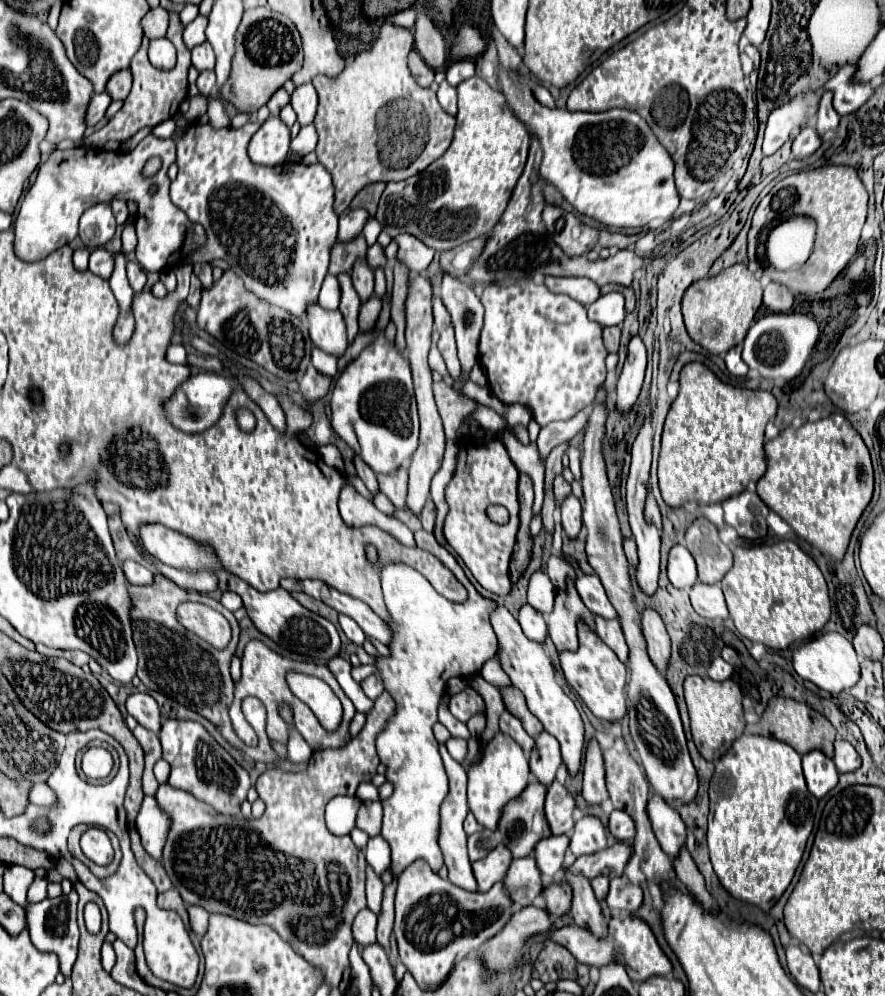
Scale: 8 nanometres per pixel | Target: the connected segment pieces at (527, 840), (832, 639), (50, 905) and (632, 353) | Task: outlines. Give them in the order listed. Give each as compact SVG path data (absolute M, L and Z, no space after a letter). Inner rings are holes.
M529 781L523 793L509 801L501 811L497 833L501 833L501 843L511 851L513 859L531 855L535 841L551 835L543 819L545 791L545 785Z
M823 633L807 643L803 643L793 653L793 667L799 677L815 683L819 689L829 693L841 693L845 689L851 689L859 681L859 659L857 653L843 635L839 633Z
M77 893L61 895L55 899L43 899L39 903L25 903L27 911L27 929L33 945L43 953L55 953L59 957L59 969L63 977L71 975L73 963L77 959L77 943L79 943L79 927L77 927Z
M637 335L627 345L627 359L617 383L617 407L621 411L629 411L637 401L645 377L645 365L647 365L645 345Z

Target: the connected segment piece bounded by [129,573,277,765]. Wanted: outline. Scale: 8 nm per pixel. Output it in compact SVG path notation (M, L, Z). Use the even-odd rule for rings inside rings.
M153 573L151 585L129 585L129 595L131 595L131 613L129 613L131 629L133 629L133 641L137 647L137 655L139 655L137 677L141 679L141 683L147 689L159 691L165 697L175 699L177 703L181 703L185 707L189 707L189 705L195 707L195 711L199 715L203 715L207 721L215 723L219 733L235 749L243 751L249 759L263 761L267 765L275 763L277 755L271 749L269 739L259 739L257 747L243 745L243 741L239 741L235 737L235 731L231 729L231 721L227 717L227 709L229 709L231 697L233 697L233 679L229 675L229 661L231 661L237 641L239 641L239 623L233 617L233 613L227 611L219 601L215 601L207 595L201 595L197 591L185 591L185 589L177 587L171 579L167 579L161 573ZM185 601L199 601L199 603L211 605L213 609L223 613L223 617L229 621L229 625L233 629L231 643L225 649L213 649L211 645L201 641L197 635L185 631L175 621L175 609L179 603L185 603ZM191 687L197 687L195 699L191 695Z

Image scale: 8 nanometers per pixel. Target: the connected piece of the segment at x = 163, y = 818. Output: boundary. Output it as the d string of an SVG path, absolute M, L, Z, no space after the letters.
M145 797L141 811L137 815L137 831L141 835L141 843L143 843L145 851L151 857L155 857L157 861L161 859L161 849L163 849L163 841L167 837L167 829L169 829L167 815L161 813L161 809L155 805L153 797Z

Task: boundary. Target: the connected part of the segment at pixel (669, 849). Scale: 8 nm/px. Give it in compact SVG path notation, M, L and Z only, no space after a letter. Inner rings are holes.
M653 795L647 801L647 815L653 827L653 833L661 849L669 857L677 857L679 849L685 845L685 823L679 813L661 797Z

